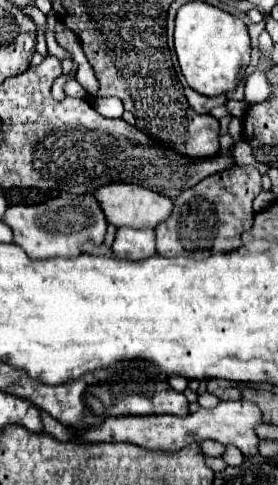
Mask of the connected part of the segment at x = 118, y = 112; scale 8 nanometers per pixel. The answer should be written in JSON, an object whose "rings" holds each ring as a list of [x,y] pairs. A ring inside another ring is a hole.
{"rings":[[[94,98],[94,108],[105,118],[121,118],[124,113],[123,103],[118,98]]]}

